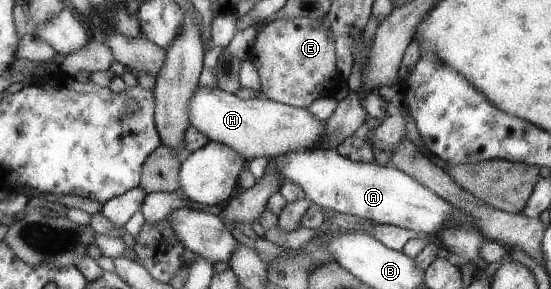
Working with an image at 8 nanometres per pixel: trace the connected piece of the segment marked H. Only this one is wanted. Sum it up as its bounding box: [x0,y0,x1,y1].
[190,87,329,159]

